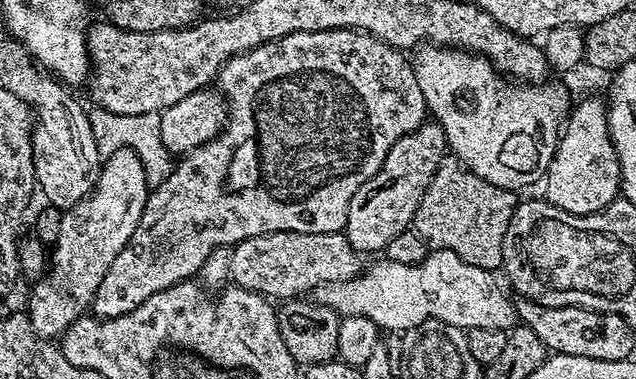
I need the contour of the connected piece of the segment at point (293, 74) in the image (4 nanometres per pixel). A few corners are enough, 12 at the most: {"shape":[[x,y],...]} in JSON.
{"shape":[[355,28],[231,57],[221,135],[176,161],[91,305],[119,318],[217,248],[342,231],[426,123]]}

